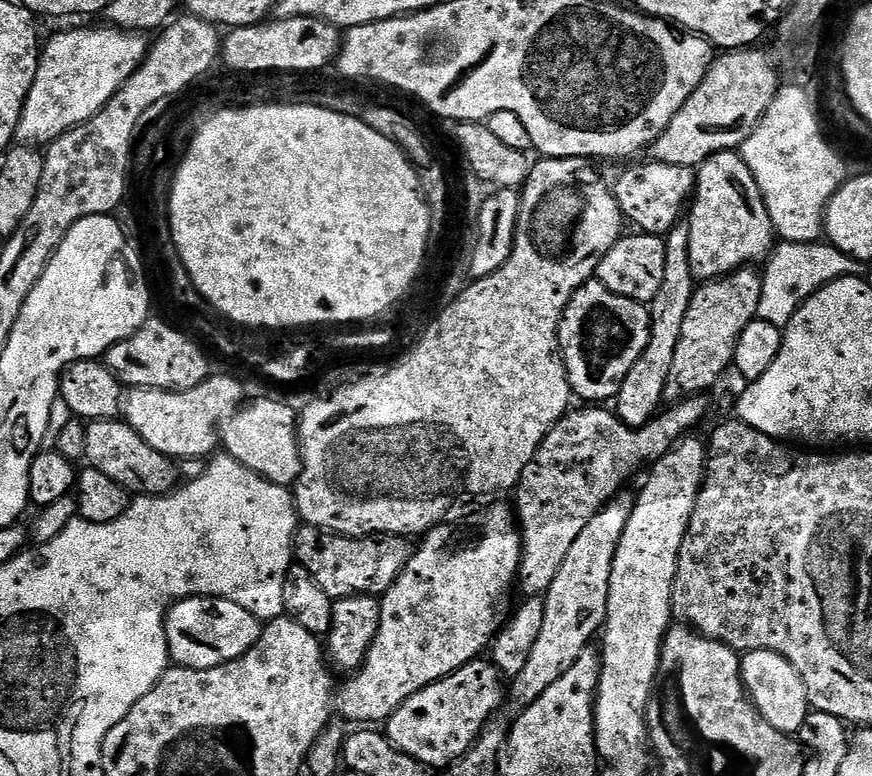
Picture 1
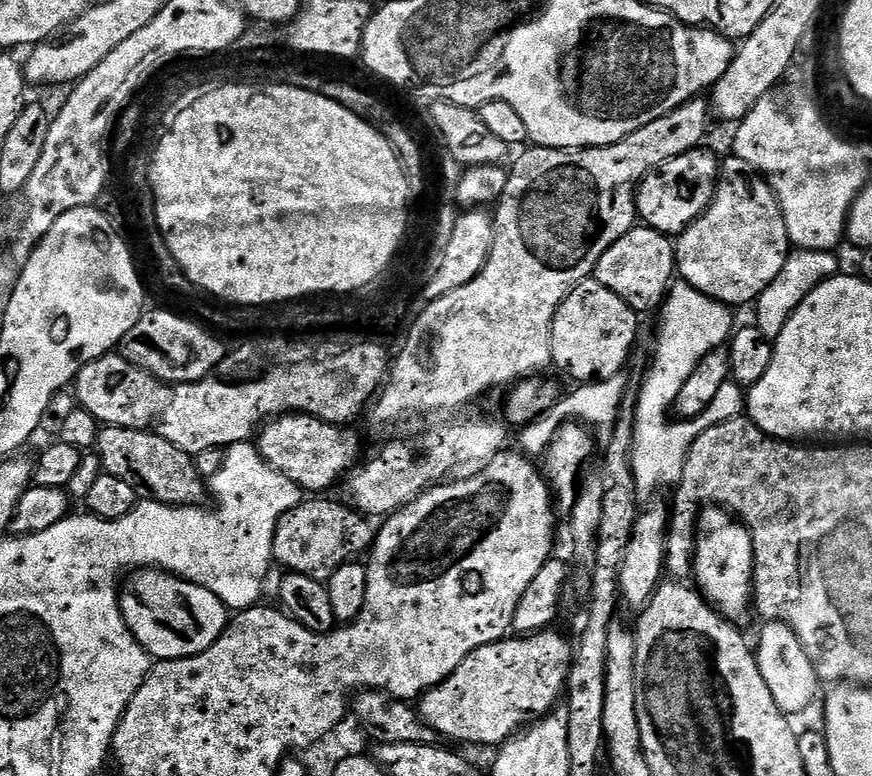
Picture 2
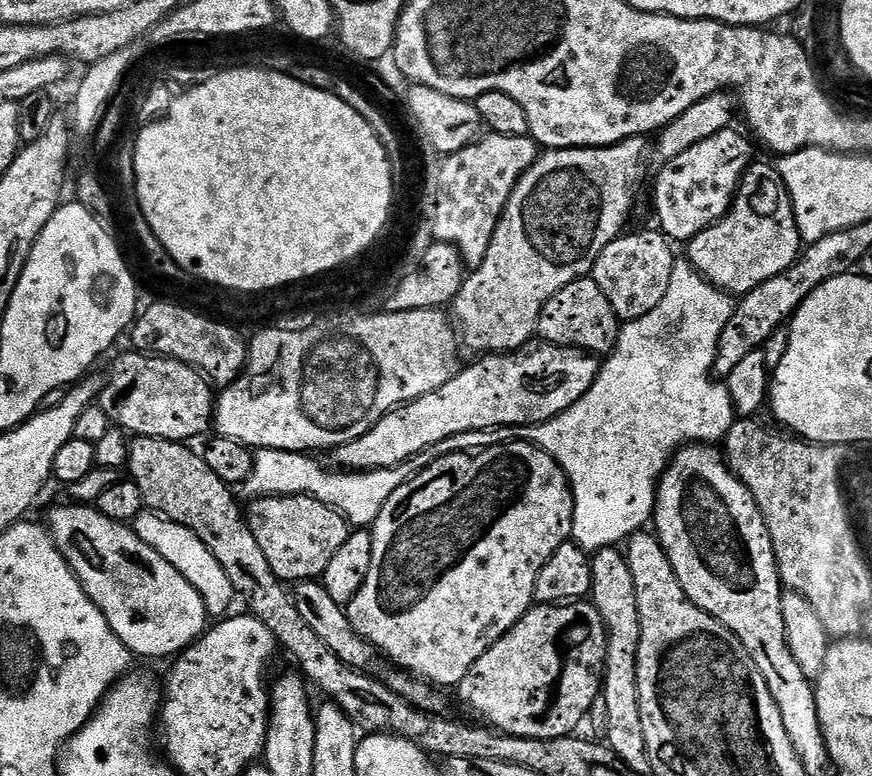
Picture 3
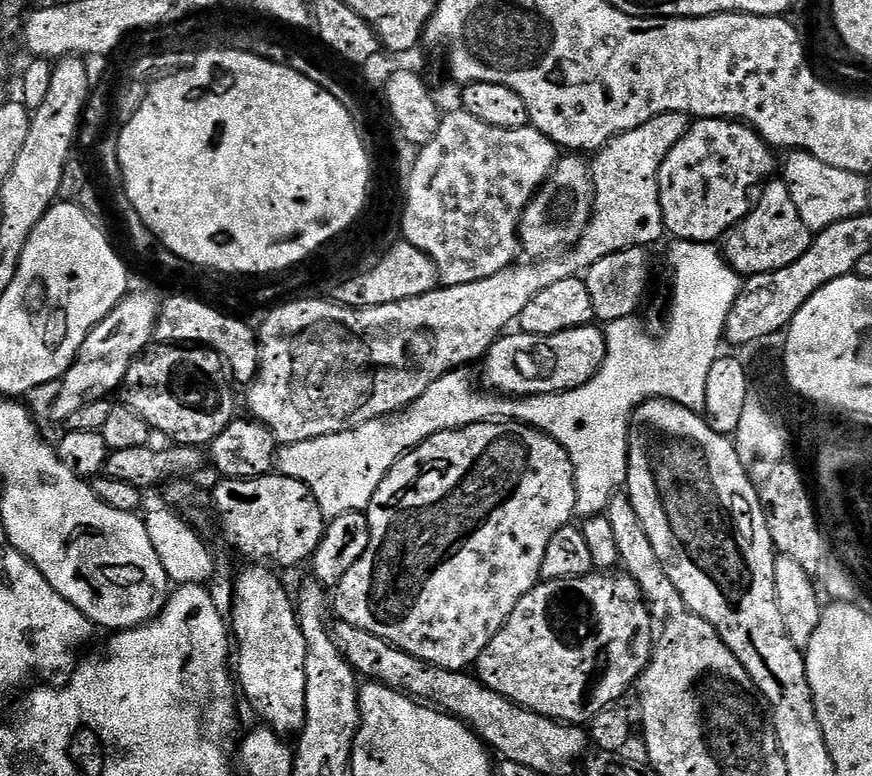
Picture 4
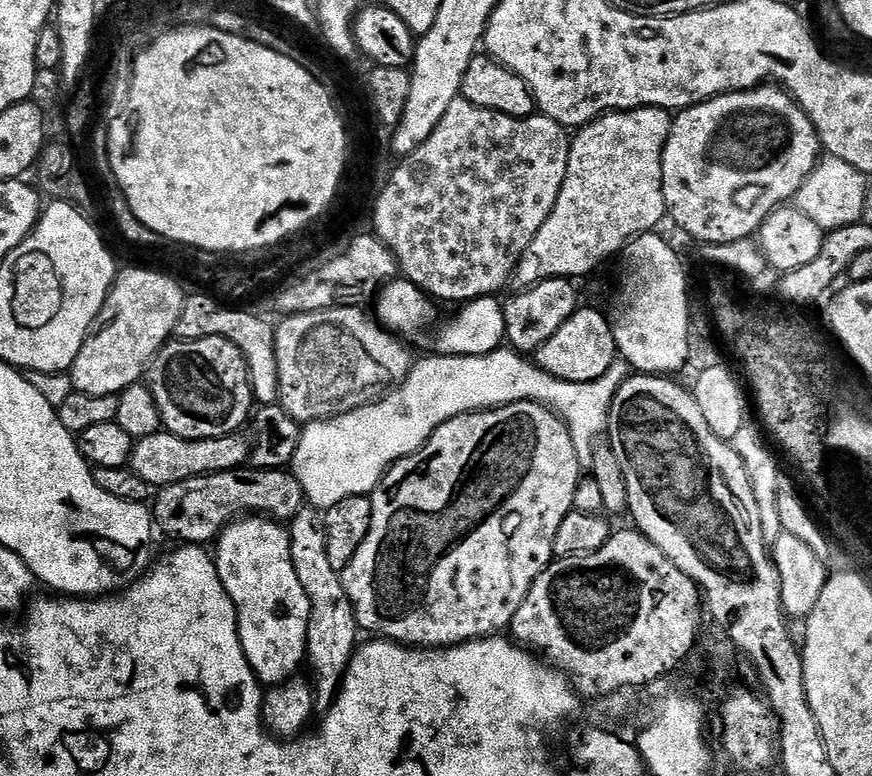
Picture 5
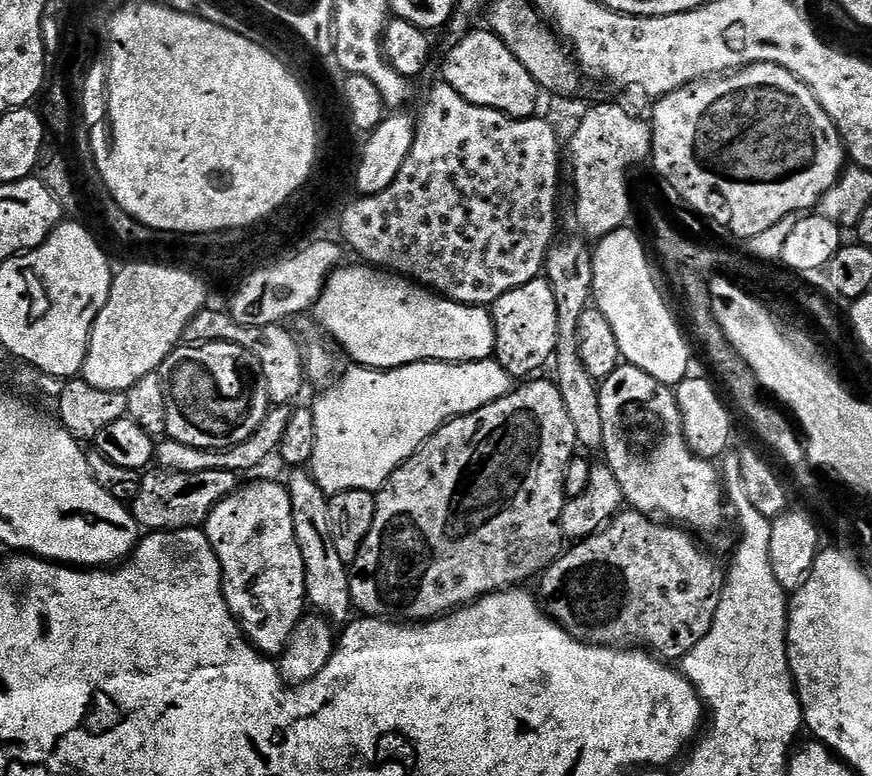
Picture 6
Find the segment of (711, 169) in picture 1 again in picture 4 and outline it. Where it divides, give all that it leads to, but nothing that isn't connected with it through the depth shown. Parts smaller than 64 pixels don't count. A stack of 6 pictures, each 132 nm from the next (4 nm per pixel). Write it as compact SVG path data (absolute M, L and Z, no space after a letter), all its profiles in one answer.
M772 178L763 185L752 211L728 233L726 258L741 277L757 276L790 266L802 258L802 254L806 254L813 239L814 233L806 226L806 222L802 222L798 206L794 206L794 198L790 198L787 184L783 179Z

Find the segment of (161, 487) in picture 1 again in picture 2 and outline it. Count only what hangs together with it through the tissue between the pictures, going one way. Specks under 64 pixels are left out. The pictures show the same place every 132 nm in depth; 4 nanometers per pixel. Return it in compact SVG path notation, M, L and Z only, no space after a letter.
M101 427L94 452L95 455L100 455L100 464L104 467L101 469L107 475L122 478L122 482L130 482L130 486L134 486L141 497L177 508L205 503L206 480L198 474L195 459L178 450L178 446L166 442L166 438L162 438L155 431Z

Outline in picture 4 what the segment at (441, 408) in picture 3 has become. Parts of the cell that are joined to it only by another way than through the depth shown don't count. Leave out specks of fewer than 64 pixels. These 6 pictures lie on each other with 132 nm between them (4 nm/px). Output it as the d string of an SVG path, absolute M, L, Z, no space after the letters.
M595 323L583 324L570 330L562 330L549 336L531 336L529 332L517 331L516 336L505 334L492 343L492 348L482 361L484 380L493 393L505 396L545 396L555 392L569 392L580 388L596 377L606 358L606 338Z

